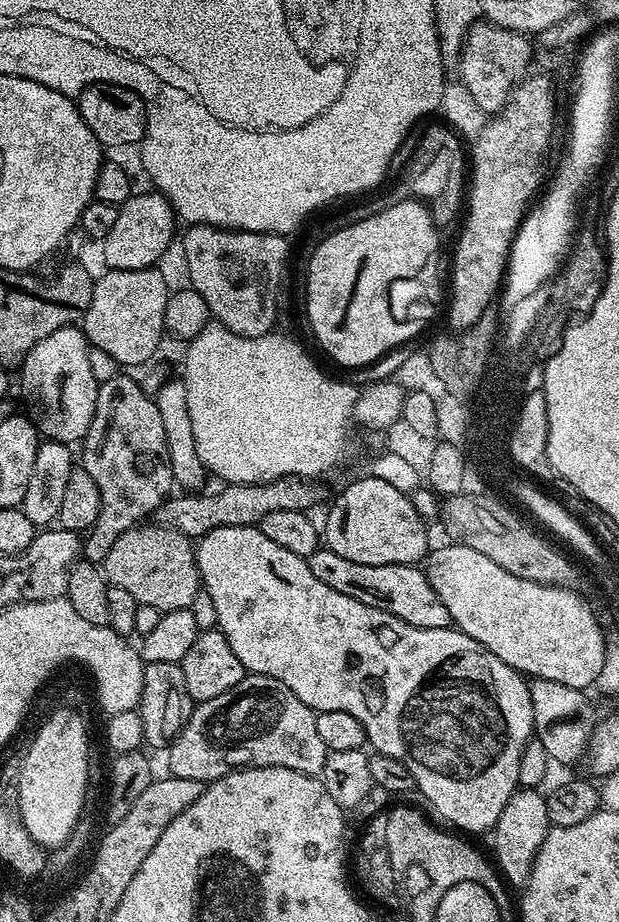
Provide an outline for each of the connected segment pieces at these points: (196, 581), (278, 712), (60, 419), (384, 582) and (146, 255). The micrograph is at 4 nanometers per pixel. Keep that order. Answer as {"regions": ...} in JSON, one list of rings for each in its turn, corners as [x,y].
{"regions":[[[[155,522],[126,530],[111,547],[102,571],[111,587],[127,590],[137,604],[154,606],[161,614],[191,608],[195,596],[202,591],[193,541],[178,530],[162,528]]],[[[245,674],[242,682],[226,694],[218,694],[218,698],[201,700],[193,707],[184,728],[176,735],[167,749],[167,771],[178,778],[194,778],[211,782],[222,778],[237,768],[265,768],[266,766],[282,766],[290,770],[298,770],[307,776],[319,777],[328,757],[326,742],[318,735],[316,713],[290,686],[278,682],[278,678]]],[[[69,326],[54,330],[54,334],[42,338],[42,342],[26,354],[24,363],[18,369],[31,419],[47,439],[57,440],[59,444],[72,446],[75,440],[76,443],[83,441],[94,418],[98,385],[90,371],[89,347],[83,327]]],[[[327,546],[316,549],[314,554],[306,557],[310,566],[310,574],[318,578],[318,582],[326,582],[330,590],[338,590],[338,594],[346,594],[350,598],[358,598],[358,602],[366,602],[366,606],[374,606],[378,610],[386,610],[394,614],[402,622],[419,628],[447,628],[452,624],[450,610],[438,598],[434,586],[430,586],[427,571],[414,564],[387,564],[386,566],[366,566],[362,562],[350,562],[350,558],[342,558],[334,554]]],[[[137,191],[126,203],[119,205],[118,218],[102,242],[105,269],[142,270],[161,263],[159,260],[163,258],[164,251],[172,244],[178,217],[171,202],[160,191],[151,191]]]]}

